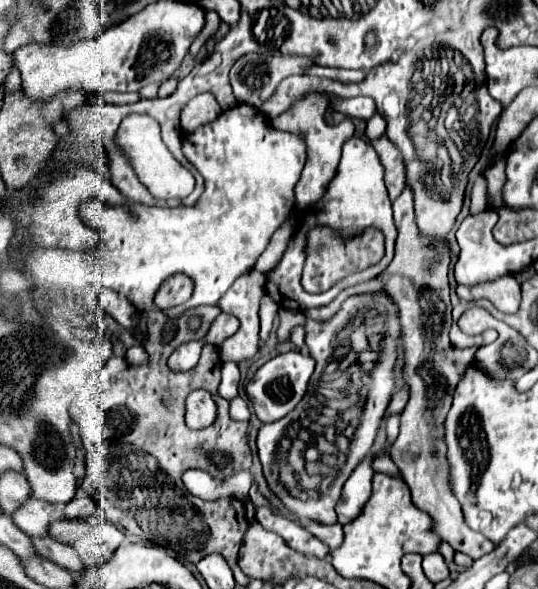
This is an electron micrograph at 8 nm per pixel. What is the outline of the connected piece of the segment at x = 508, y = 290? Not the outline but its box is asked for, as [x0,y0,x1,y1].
[457,277,521,313]

